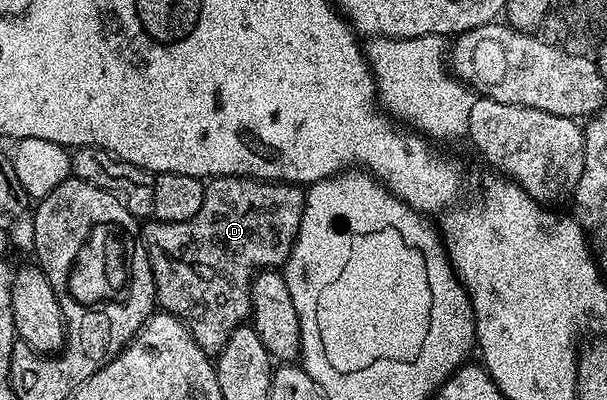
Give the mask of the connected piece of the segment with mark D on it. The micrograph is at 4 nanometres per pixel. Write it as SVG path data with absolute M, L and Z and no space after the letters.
M213 177L205 184L202 208L199 209L198 215L194 215L194 219L186 219L178 223L152 219L143 226L142 236L146 247L146 255L152 264L152 274L156 284L156 300L159 308L179 319L190 331L190 335L194 335L194 343L198 343L198 347L202 347L204 353L209 355L220 353L222 347L226 347L226 339L230 339L230 335L234 335L238 326L245 324L251 318L252 280L256 278L257 273L266 269L276 269L283 266L284 262L288 260L292 244L296 242L298 227L302 219L304 195L305 190L301 186L290 185L287 181L256 181L252 177Z

